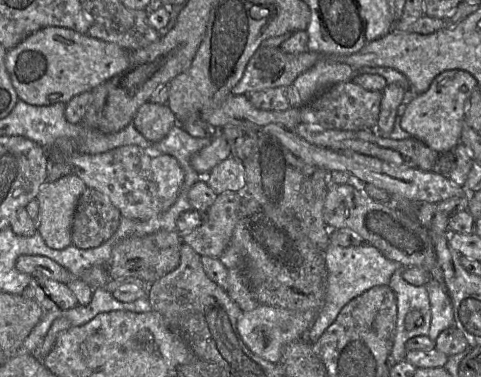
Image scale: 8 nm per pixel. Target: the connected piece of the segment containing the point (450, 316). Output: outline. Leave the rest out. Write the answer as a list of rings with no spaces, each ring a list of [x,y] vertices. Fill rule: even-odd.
[[[432,279],[426,287],[431,307],[431,324],[428,337],[436,341],[443,330],[455,325],[453,307],[447,291],[435,280]]]

